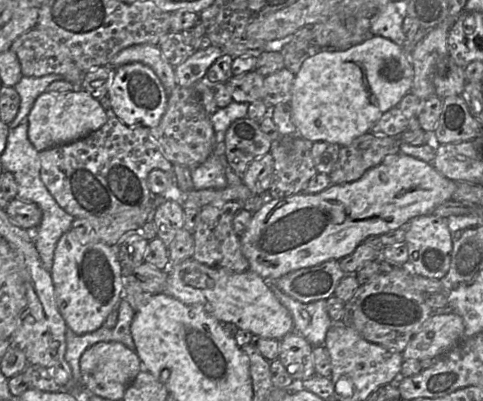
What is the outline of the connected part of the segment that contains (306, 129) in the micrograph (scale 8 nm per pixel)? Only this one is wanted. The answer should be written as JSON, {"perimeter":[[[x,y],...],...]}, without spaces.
{"perimeter":[[[369,35],[363,42],[345,49],[313,51],[294,70],[290,106],[297,135],[312,143],[324,141],[341,147],[370,132],[383,114],[411,90],[414,79],[409,54],[390,39],[375,35]]]}

